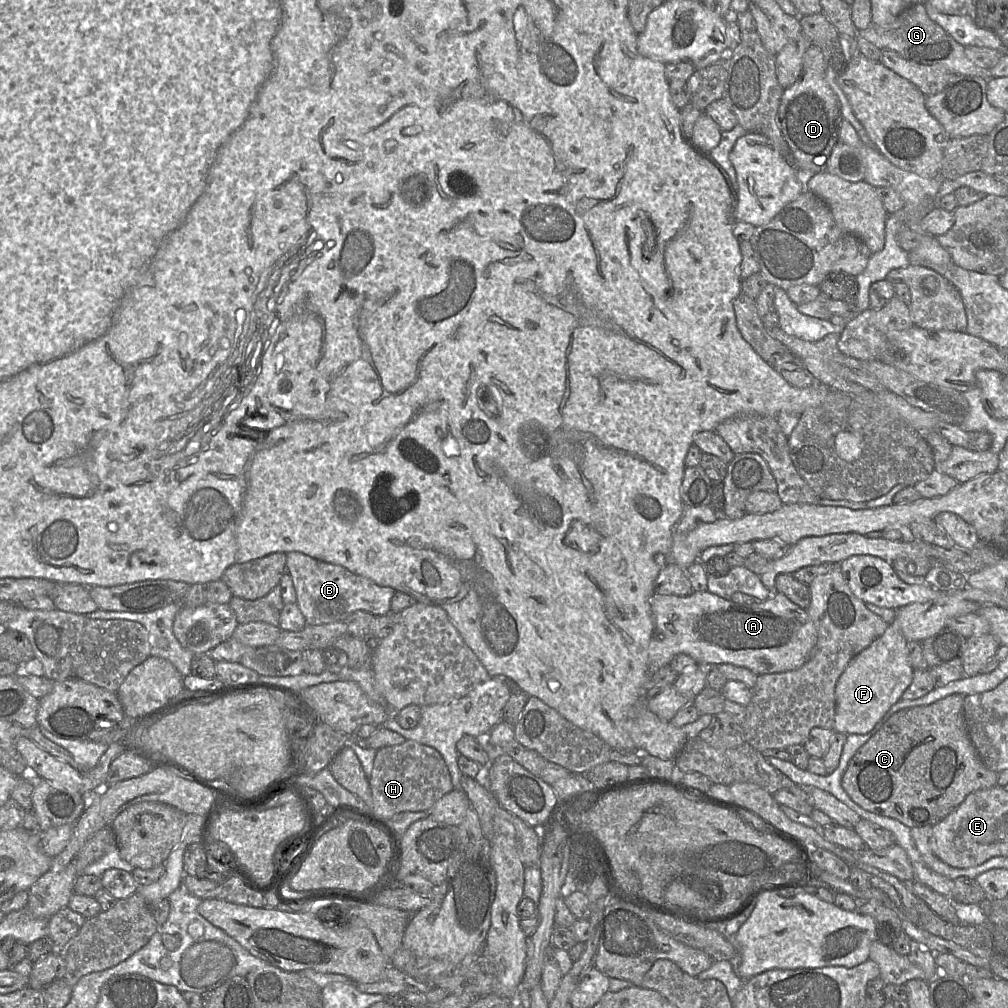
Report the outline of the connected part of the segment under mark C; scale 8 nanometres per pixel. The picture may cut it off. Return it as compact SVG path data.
M952 694L932 704L895 712L849 760L841 779L848 796L869 812L914 828L935 825L955 810L968 794L997 785L998 773L984 765L969 737L963 703L963 695Z

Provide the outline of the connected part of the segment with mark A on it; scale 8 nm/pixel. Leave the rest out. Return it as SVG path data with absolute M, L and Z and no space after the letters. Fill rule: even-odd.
M693 591L688 596L653 594L650 599L654 632L648 648L649 673L670 664L678 654L687 654L697 665L733 664L745 667L756 675L780 673L800 668L809 659L817 642L817 629L807 609L793 603L783 593L772 595L752 605L740 605L709 591Z

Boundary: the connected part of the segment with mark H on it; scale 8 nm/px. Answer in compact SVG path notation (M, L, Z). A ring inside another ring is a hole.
M414 740L377 750L368 779L373 798L373 814L386 820L401 812L429 811L445 794L454 789L442 755Z

